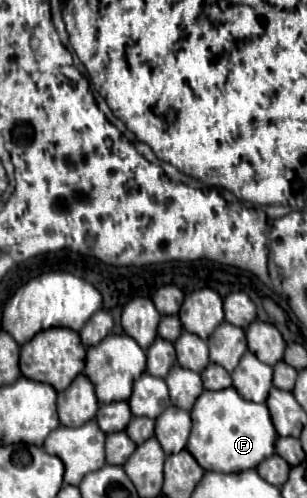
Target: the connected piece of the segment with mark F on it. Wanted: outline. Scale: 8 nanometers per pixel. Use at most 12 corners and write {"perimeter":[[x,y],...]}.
{"perimeter":[[204,391],[186,449],[206,471],[254,469],[278,435],[264,403]]}

